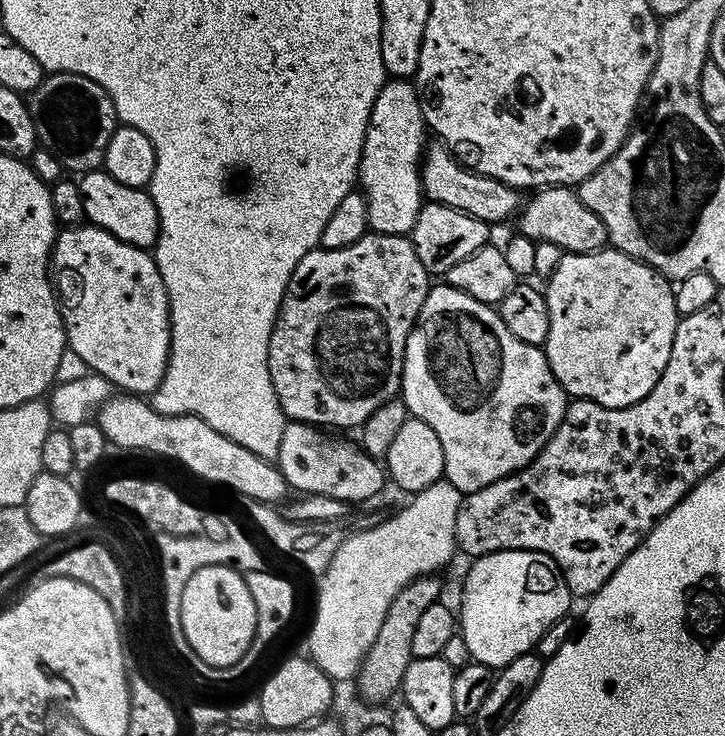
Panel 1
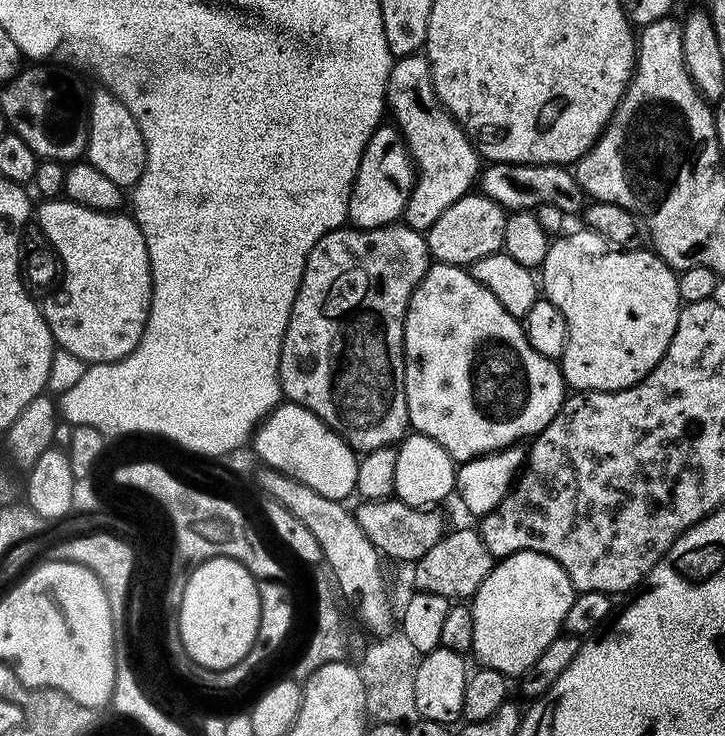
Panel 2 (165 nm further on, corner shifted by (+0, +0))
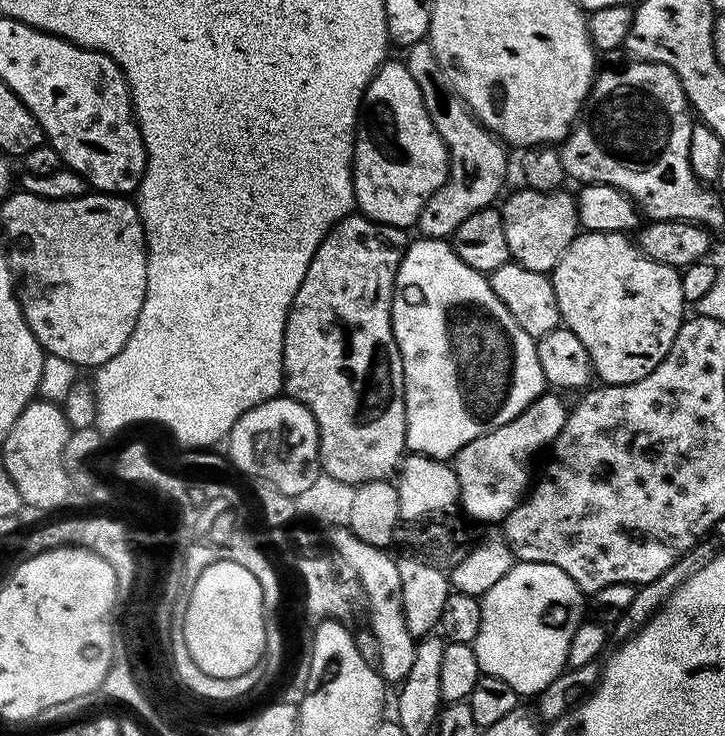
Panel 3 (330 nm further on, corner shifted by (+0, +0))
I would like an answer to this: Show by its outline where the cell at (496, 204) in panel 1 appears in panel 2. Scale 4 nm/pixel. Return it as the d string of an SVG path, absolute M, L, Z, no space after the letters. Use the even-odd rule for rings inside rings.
M489 163L478 177L478 192L502 206L508 214L532 212L543 204L556 206L565 214L579 213L586 204L584 191L578 186L575 175L558 164Z

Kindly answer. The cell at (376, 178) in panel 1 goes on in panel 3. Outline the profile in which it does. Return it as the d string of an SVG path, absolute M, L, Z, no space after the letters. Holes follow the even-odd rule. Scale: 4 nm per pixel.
M419 40L406 50L406 63L414 82L418 82L418 90L422 90L426 114L430 114L434 130L438 130L442 142L448 148L446 182L428 199L426 206L422 206L418 221L421 237L443 240L452 237L454 230L458 230L458 226L462 226L470 214L478 214L478 210L493 207L497 203L498 197L505 191L508 156L504 153L505 145L472 115L454 87L449 73L440 67L432 45L427 40Z

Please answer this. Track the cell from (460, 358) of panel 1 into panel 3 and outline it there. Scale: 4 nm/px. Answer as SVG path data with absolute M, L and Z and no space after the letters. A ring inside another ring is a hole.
M416 238L404 249L404 257L398 266L396 289L392 299L392 329L402 358L406 438L408 447L413 453L421 456L433 456L436 460L445 462L451 461L460 455L467 444L474 442L487 432L493 432L498 426L506 426L506 422L518 418L518 414L522 414L522 410L526 410L526 406L533 404L539 396L545 395L546 381L542 374L542 366L538 363L536 340L530 334L526 334L526 330L522 330L522 326L518 326L518 322L514 322L514 318L510 318L510 310L506 310L506 306L498 298L498 294L494 294L487 275L466 266L466 262L462 262L462 258L458 258L458 254L447 239Z

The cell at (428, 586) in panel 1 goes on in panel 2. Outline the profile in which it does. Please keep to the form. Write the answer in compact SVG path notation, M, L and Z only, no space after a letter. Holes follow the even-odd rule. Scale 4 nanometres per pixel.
M456 528L445 531L444 537L434 545L422 558L415 561L416 585L421 592L445 596L449 602L464 602L476 595L482 582L490 574L494 557L486 550L479 531L472 528Z

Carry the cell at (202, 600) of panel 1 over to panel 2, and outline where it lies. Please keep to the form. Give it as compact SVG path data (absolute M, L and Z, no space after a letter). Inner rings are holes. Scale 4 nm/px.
M211 556L193 567L188 574L188 580L183 581L184 593L178 607L182 646L188 657L204 668L220 667L220 665L233 668L238 662L248 659L250 646L254 646L256 641L260 617L258 581L250 574L250 570L246 570L246 566L242 566L229 556Z

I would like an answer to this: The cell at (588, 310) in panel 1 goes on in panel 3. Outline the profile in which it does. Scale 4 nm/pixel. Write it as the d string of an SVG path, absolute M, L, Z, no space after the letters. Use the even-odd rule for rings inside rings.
M581 231L566 246L550 275L563 327L578 334L578 342L590 354L595 379L604 384L629 384L646 378L666 358L678 330L684 325L686 302L682 298L680 272L646 258L625 233Z

